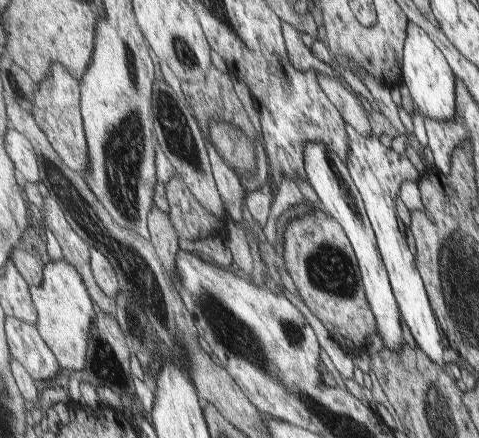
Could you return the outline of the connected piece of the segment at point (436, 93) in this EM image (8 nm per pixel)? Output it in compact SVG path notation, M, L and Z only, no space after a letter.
M410 22L403 46L401 80L406 84L413 104L416 104L420 114L435 121L453 119L455 111L454 74L442 52L434 46L434 42L417 24L410 24Z

